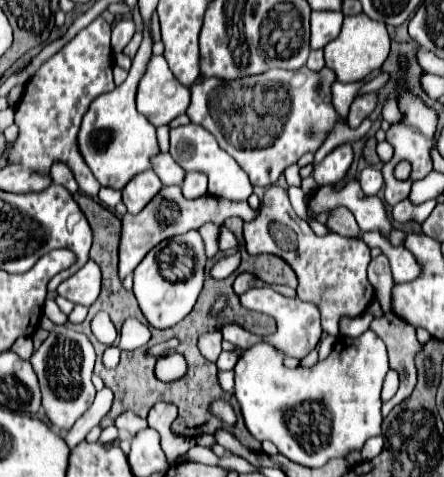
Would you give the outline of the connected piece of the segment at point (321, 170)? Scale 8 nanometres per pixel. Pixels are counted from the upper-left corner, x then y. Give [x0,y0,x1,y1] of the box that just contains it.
[313,143,353,185]

